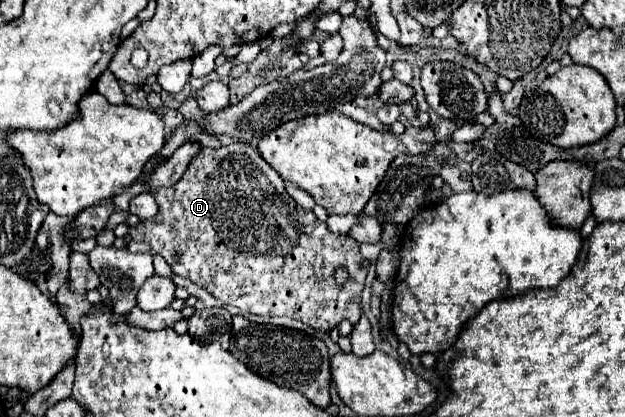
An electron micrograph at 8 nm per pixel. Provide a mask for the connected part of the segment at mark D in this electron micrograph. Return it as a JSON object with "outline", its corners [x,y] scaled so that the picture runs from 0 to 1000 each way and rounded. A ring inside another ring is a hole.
{"outline":[[[370,343],[347,357],[328,353],[280,444],[254,448],[245,468],[254,506],[242,530],[206,544],[210,573],[238,583],[242,607],[258,612],[277,655],[328,688],[360,731],[376,731],[421,760],[456,755],[517,794],[539,784],[549,765],[558,765],[565,779],[574,770],[578,698],[590,650],[590,626],[578,616],[574,583],[558,564],[530,559],[501,506],[478,496],[459,463],[453,429],[427,396],[408,353],[395,343]],[[280,607],[286,607],[290,621],[280,621]],[[546,640],[558,655],[558,669],[539,683],[536,650]]]}

